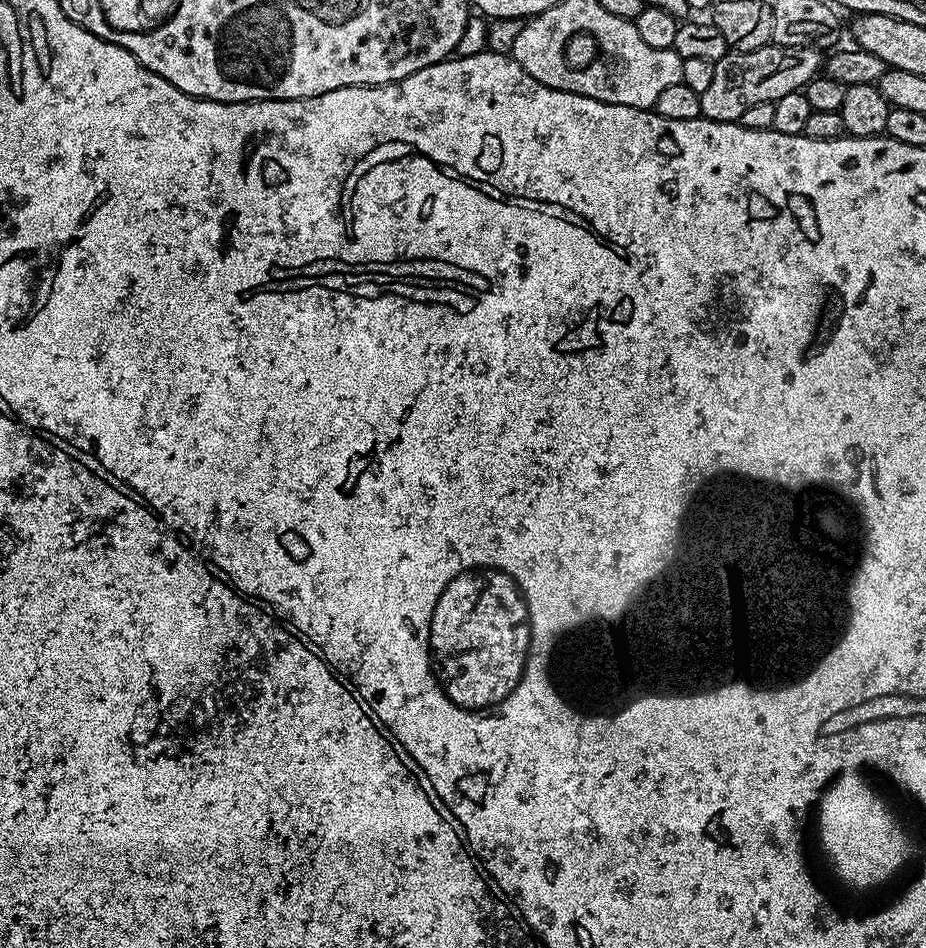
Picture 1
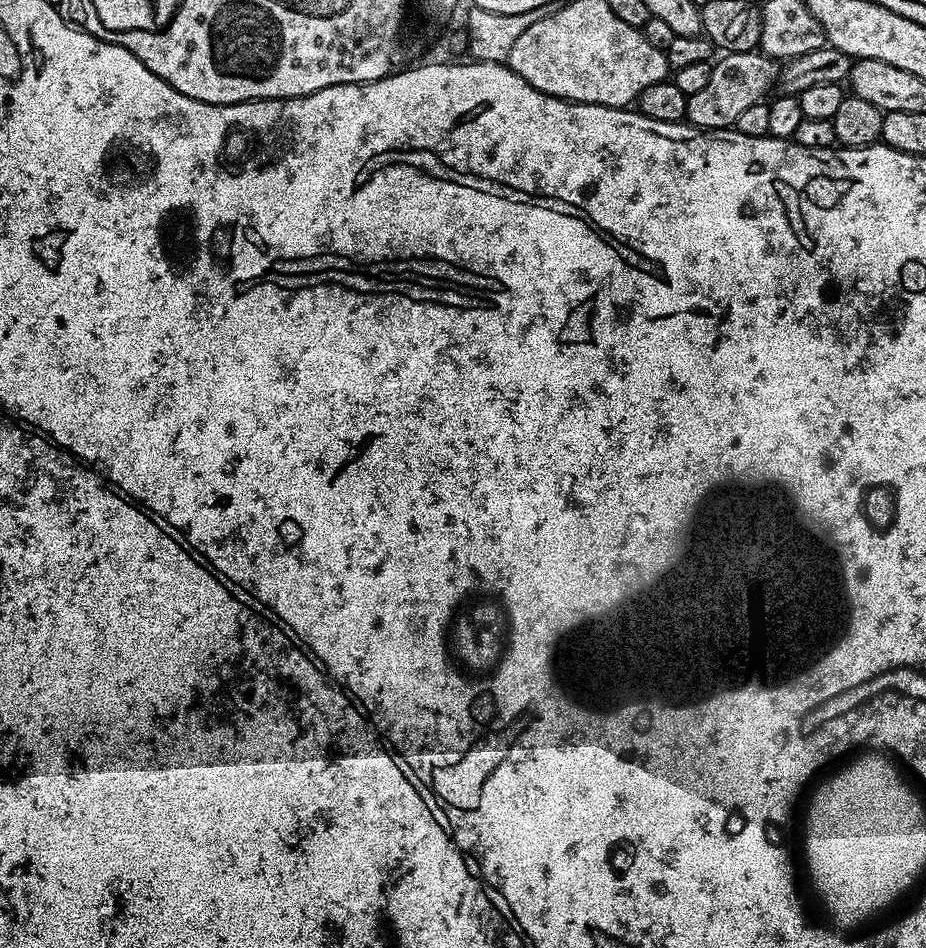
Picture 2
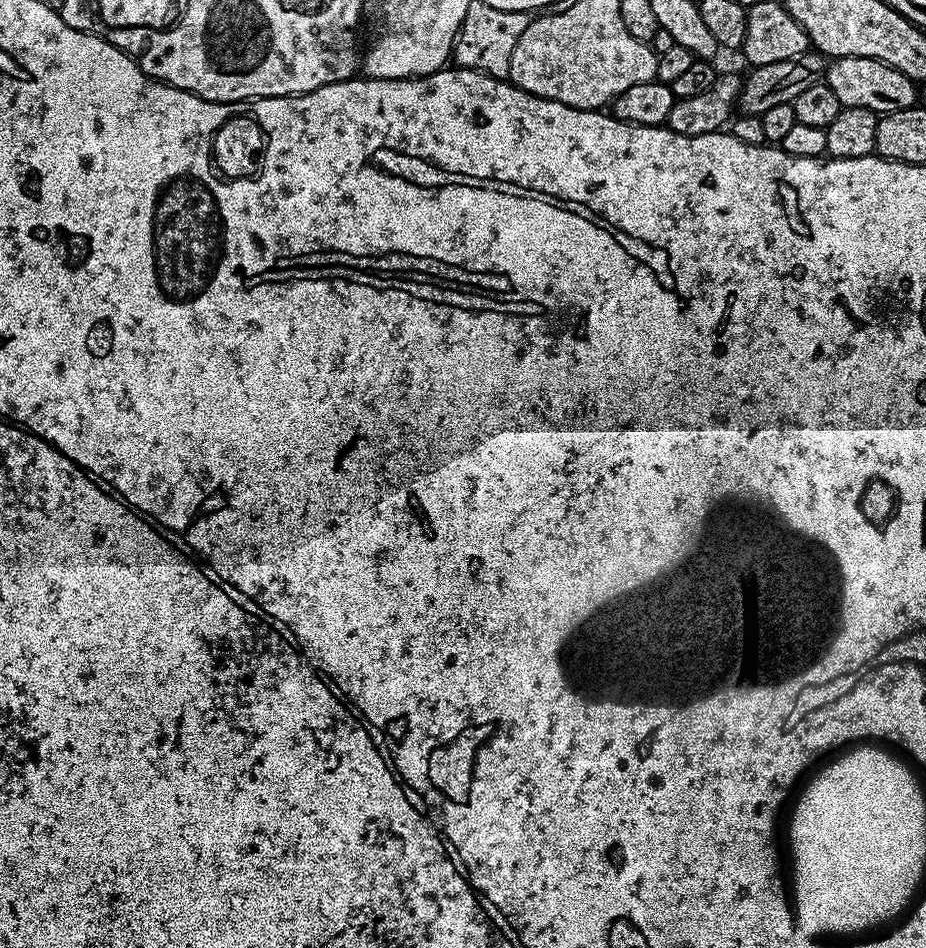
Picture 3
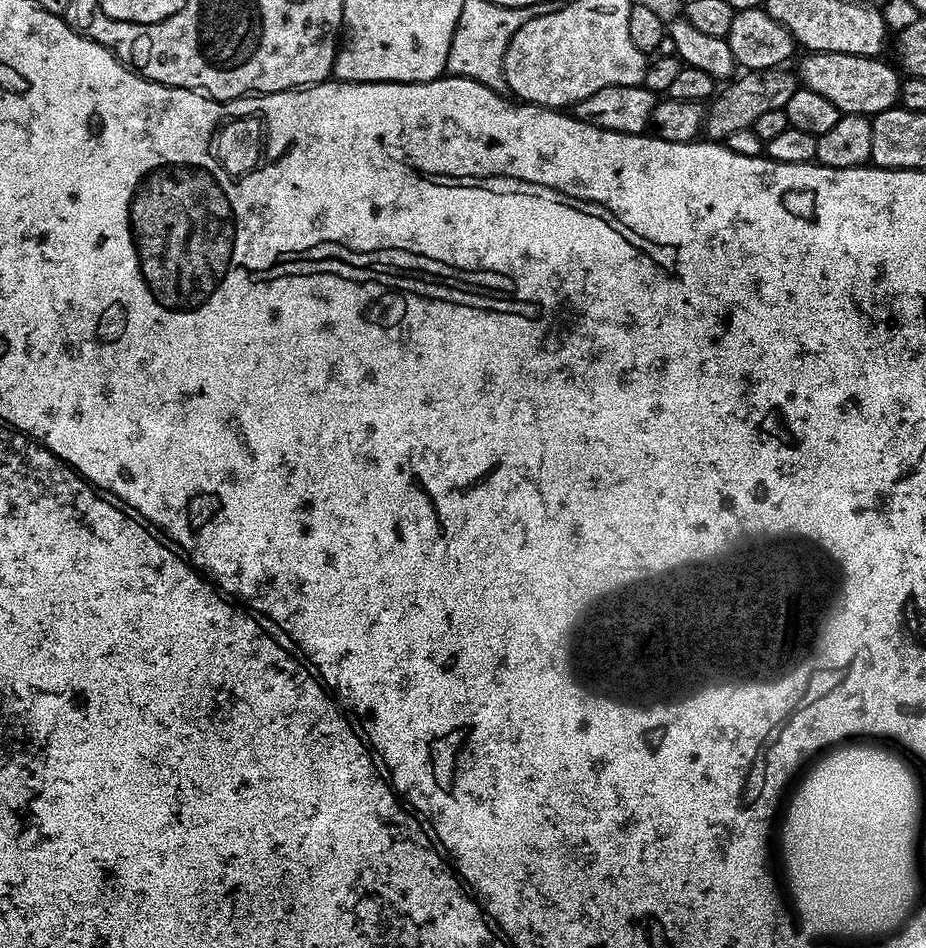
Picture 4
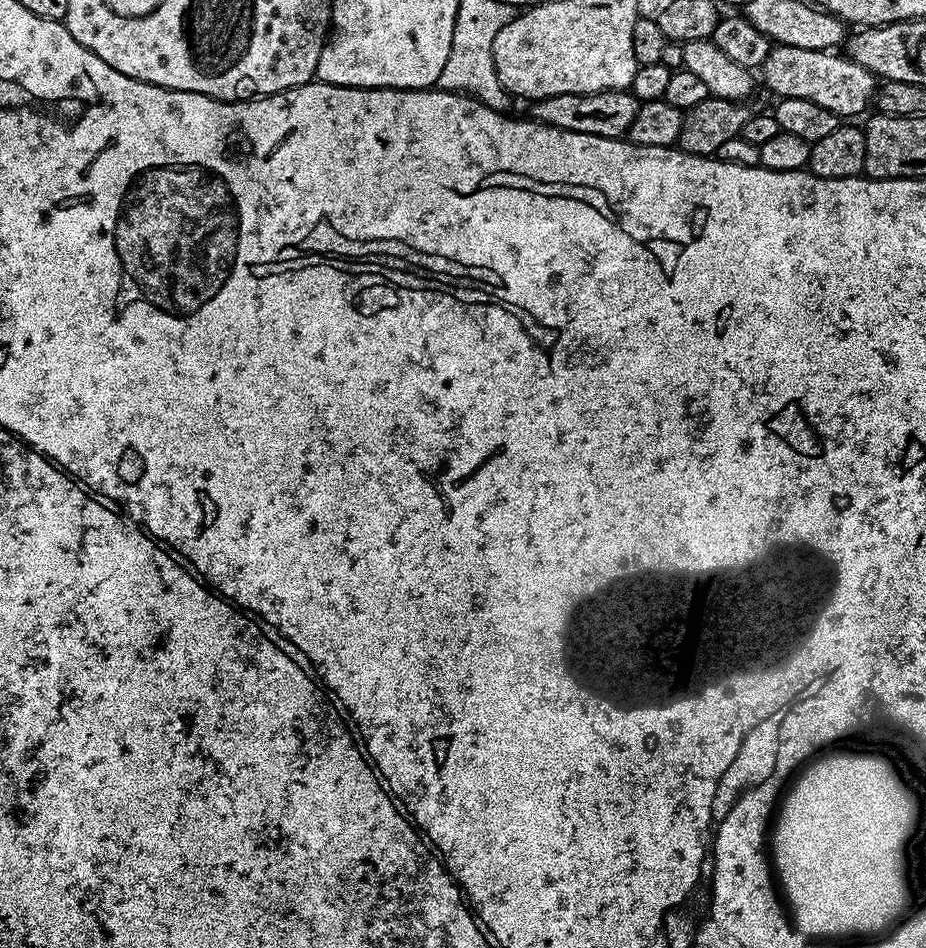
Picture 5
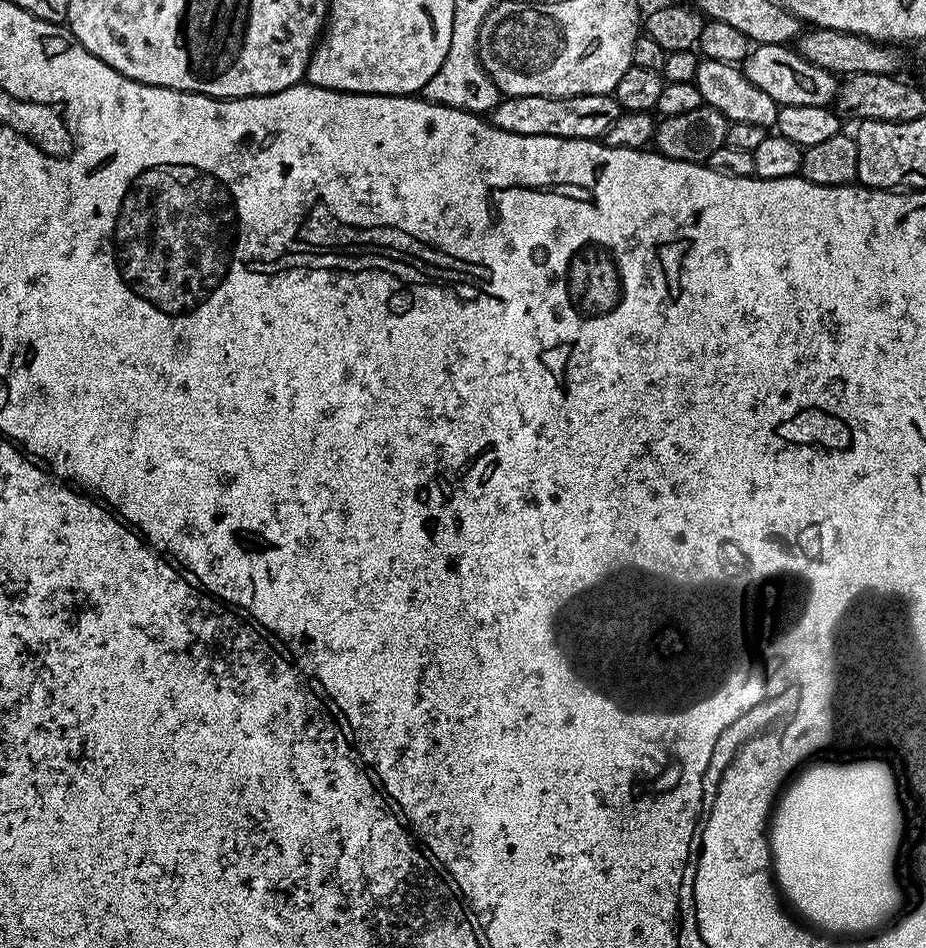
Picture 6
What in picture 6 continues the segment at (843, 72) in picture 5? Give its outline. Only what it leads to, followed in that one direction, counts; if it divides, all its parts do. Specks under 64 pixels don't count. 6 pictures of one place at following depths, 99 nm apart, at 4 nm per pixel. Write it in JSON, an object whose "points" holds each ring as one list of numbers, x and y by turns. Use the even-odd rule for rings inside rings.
{"points":[[757,44,749,51,742,70,758,90,766,90,777,106,829,106,835,101,838,77,806,62,795,47,786,44]]}

